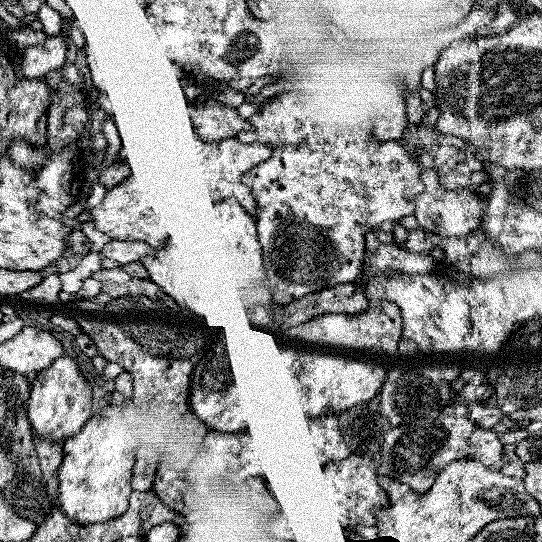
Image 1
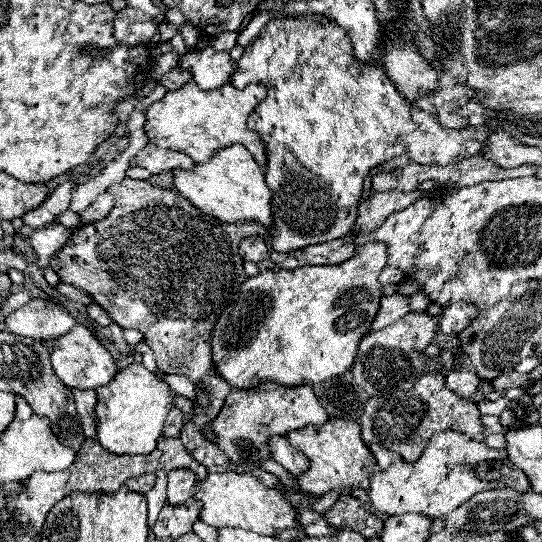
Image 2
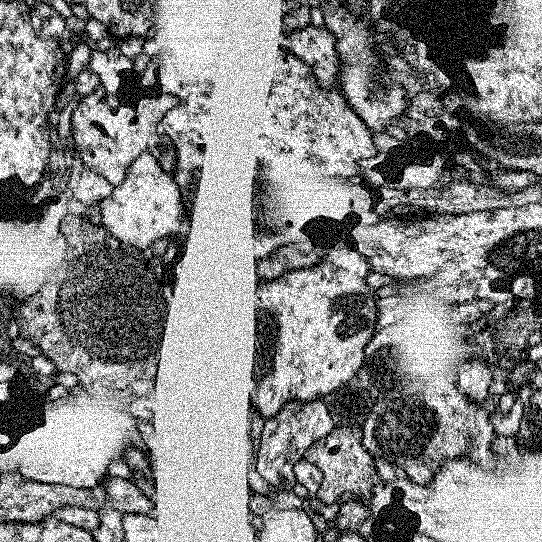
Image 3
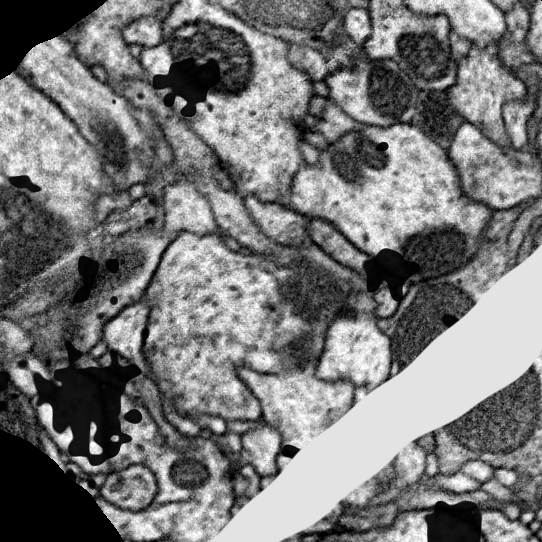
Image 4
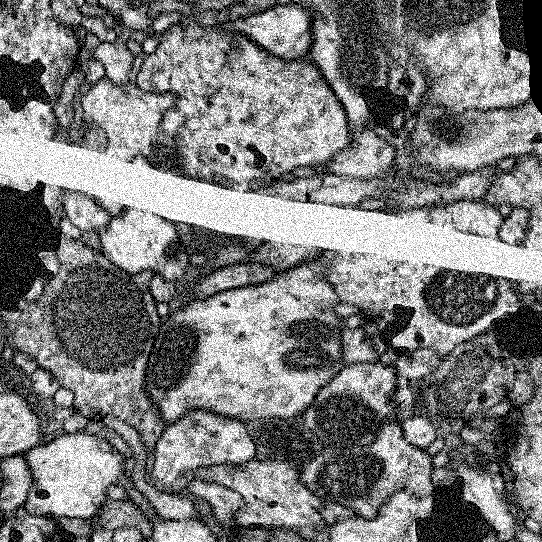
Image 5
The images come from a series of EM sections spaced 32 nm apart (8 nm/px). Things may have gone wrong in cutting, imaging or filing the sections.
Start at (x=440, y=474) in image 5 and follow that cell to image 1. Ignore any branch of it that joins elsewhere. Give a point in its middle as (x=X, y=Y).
(x=509, y=455)

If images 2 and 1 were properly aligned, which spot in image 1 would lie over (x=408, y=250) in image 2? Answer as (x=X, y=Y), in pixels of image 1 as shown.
(x=426, y=329)

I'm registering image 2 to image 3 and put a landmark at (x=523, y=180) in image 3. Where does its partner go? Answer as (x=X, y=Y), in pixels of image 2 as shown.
(x=526, y=155)

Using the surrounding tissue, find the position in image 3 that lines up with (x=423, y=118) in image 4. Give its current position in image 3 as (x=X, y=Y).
(x=354, y=390)

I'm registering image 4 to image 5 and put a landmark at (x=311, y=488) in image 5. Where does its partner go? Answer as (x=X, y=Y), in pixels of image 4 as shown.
(x=453, y=73)

